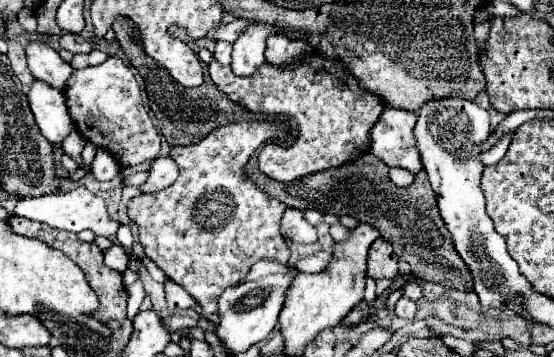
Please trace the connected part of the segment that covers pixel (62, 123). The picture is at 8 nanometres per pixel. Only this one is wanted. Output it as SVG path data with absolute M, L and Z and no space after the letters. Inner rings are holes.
M36 80L28 92L28 102L36 124L40 126L40 132L48 138L48 142L62 144L68 134L76 132L76 122L68 112L62 92L52 90L52 86Z

